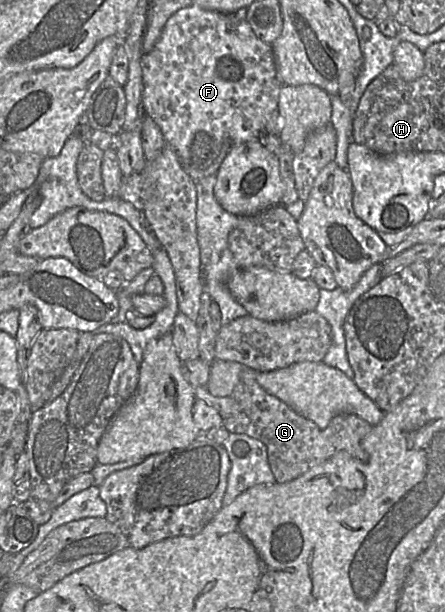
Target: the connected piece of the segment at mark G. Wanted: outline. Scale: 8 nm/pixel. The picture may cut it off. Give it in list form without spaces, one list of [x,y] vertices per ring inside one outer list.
[[[243,367],[239,382],[230,396],[235,403],[235,412],[222,419],[222,426],[229,433],[245,434],[265,445],[275,482],[294,480],[340,451],[354,453],[363,462],[368,460],[368,454],[361,449],[361,441],[371,431],[369,423],[354,414],[342,413],[334,416],[325,428],[320,428],[268,394],[256,382],[256,373],[249,367]]]

